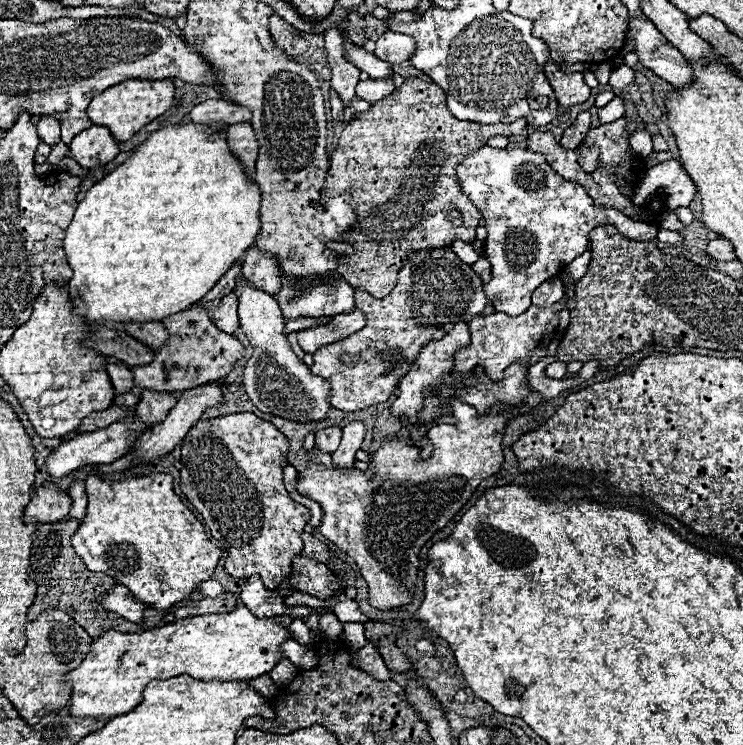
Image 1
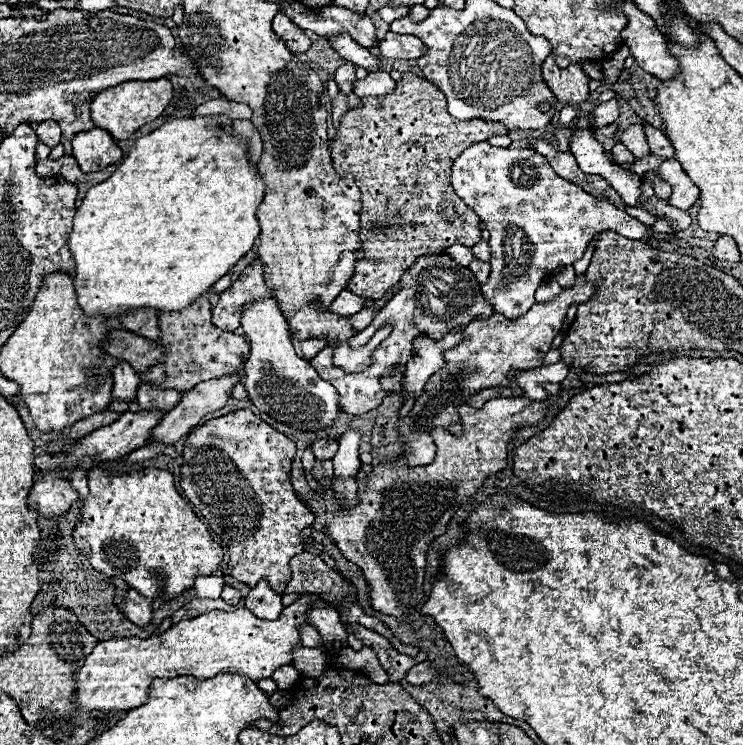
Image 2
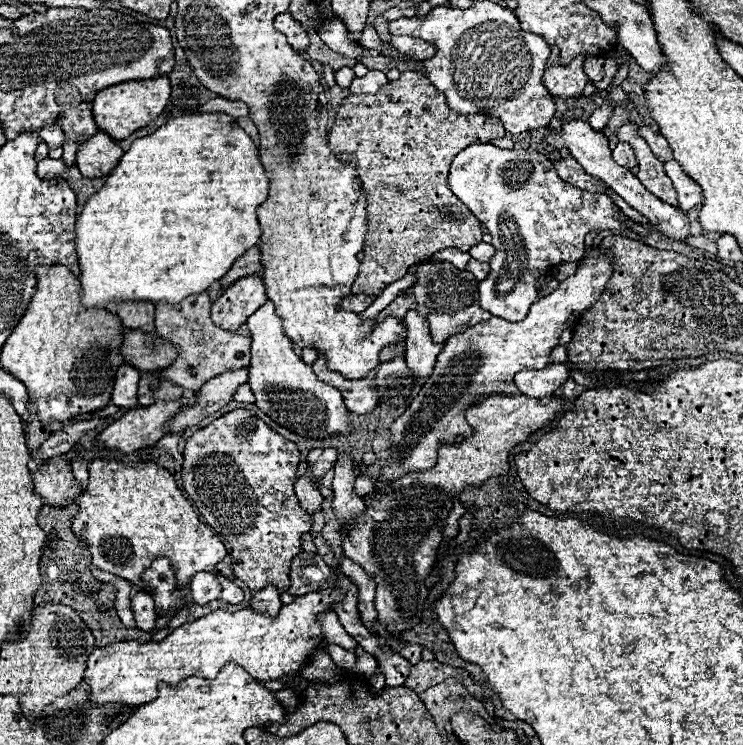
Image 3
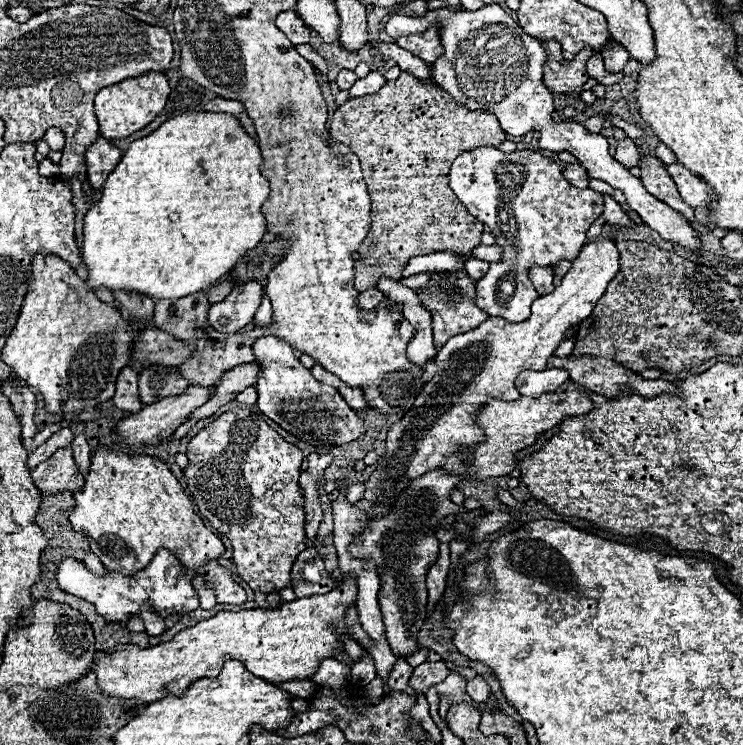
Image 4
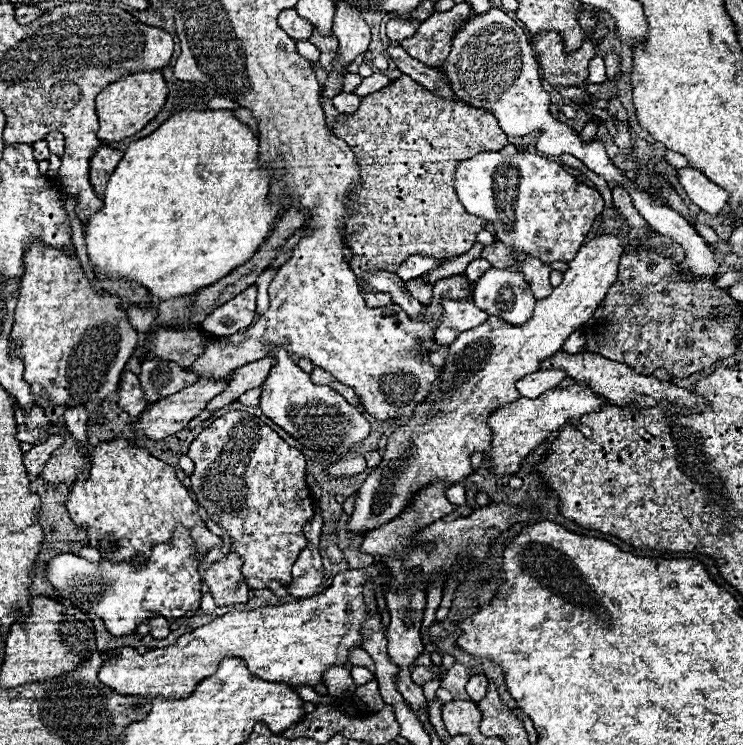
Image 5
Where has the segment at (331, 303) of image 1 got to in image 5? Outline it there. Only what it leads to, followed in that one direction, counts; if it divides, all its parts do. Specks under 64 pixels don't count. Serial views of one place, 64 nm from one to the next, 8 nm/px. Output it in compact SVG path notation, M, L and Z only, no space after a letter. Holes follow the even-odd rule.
M362 290L364 294L364 300L366 300L366 306L368 308L380 308L380 306L386 306L390 304L390 296L386 296L384 292L368 292L368 290Z

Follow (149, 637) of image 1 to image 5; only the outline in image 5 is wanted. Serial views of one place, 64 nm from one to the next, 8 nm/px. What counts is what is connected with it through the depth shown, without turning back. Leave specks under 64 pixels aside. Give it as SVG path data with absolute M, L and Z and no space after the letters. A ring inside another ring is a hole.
M376 564L370 566L370 568L366 568L366 570L344 570L344 572L340 572L340 574L334 576L334 582L332 582L330 588L326 588L324 592L320 592L320 594L316 594L316 596L310 596L310 598L304 598L304 600L296 600L296 602L288 602L288 604L282 604L282 606L262 606L262 608L256 608L256 610L250 610L250 612L236 612L236 610L232 610L232 612L228 612L228 614L224 614L224 616L220 616L220 618L216 618L216 620L212 620L210 624L204 624L204 626L200 626L200 628L196 628L196 630L192 630L192 632L186 632L184 636L180 636L180 638L176 640L176 644L172 644L172 646L168 646L168 648L156 648L156 650L148 650L146 654L140 654L138 650L134 650L134 648L130 648L130 646L124 646L124 648L118 650L118 654L116 654L114 658L106 660L106 664L98 670L98 678L100 678L100 682L102 682L104 686L108 686L110 690L116 690L116 692L120 692L120 694L124 694L124 696L186 698L188 692L198 686L198 682L202 682L204 678L212 676L212 674L218 670L218 664L220 664L224 658L234 656L234 658L242 658L242 660L246 662L248 670L254 672L254 676L258 676L258 678L262 678L262 680L268 680L268 682L284 682L284 684L290 684L290 686L300 686L300 684L316 686L316 684L322 682L322 680L320 680L320 678L322 678L322 672L324 672L328 666L344 666L344 664L348 664L350 648L362 646L362 640L364 640L364 638L362 638L362 634L360 634L360 626L362 626L362 618L366 618L366 606L364 606L364 600L362 600L362 584L366 584L366 580L372 578L376 596L384 594L384 592L388 590L388 580L390 580L390 578L388 578L388 574L382 574L382 570L386 570L386 568L380 568L380 566L376 566Z

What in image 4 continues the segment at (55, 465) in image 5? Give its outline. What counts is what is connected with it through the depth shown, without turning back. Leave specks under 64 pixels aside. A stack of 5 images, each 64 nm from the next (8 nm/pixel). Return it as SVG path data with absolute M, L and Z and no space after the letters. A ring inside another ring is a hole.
M62 448L54 452L46 462L38 464L30 472L34 484L46 492L46 494L58 494L58 492L78 492L84 486L84 478L80 476L70 448Z

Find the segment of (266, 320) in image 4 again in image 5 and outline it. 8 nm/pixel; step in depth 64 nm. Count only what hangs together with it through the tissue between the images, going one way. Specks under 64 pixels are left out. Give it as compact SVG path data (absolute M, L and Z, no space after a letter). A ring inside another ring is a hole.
M274 268L270 270L264 270L262 276L256 280L256 288L258 288L258 308L256 308L256 314L258 316L264 316L266 310L268 310L268 284L270 284L270 276L274 276Z

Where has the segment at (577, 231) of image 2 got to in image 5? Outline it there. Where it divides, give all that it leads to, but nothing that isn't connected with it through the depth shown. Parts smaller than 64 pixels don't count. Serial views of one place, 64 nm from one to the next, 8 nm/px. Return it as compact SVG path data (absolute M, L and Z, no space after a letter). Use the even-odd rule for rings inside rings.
M478 152L472 158L458 162L454 172L454 188L466 212L486 218L494 226L500 220L500 228L496 228L496 238L500 242L510 246L512 252L534 256L544 264L558 260L570 262L584 244L596 216L600 216L604 210L604 200L598 190L588 188L586 184L574 184L574 176L560 164L532 152L516 152L512 156L502 156L500 152ZM490 268L474 284L474 304L510 324L524 324L534 310L534 294L520 270Z

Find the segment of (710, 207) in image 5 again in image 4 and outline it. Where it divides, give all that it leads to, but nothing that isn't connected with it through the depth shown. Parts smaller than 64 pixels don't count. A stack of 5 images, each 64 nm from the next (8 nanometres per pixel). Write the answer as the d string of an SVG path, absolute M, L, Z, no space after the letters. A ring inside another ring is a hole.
M670 164L666 168L668 168L668 174L672 176L672 180L676 182L682 200L688 206L692 206L692 208L708 206L708 186L696 174L692 174L690 170L686 170L680 164Z

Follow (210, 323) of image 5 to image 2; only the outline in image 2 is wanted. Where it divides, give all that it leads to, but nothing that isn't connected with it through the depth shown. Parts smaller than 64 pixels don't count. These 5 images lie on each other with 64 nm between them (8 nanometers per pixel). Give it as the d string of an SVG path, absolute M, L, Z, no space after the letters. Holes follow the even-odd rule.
M254 258L242 276L230 286L230 290L220 294L218 304L212 308L214 326L226 332L234 332L240 326L244 304L258 300L258 296L274 296L274 290L264 280L262 260Z

